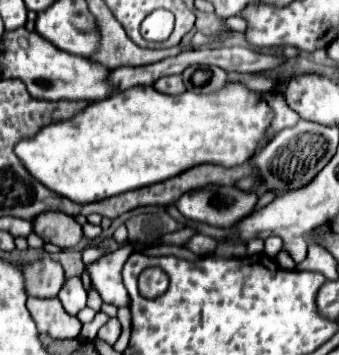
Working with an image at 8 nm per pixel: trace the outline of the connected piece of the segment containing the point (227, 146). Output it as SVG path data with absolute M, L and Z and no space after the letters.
M228 82L220 92L216 94L192 94L192 92L184 92L184 94L178 94L178 96L170 96L170 94L162 94L162 92L156 92L154 86L134 86L134 88L128 88L124 92L118 92L114 94L112 98L108 100L102 100L102 102L94 102L90 106L86 106L82 112L78 112L76 116L72 116L70 120L60 120L60 122L52 122L48 126L44 126L36 136L32 138L24 138L16 144L16 156L20 158L20 162L24 164L24 168L32 174L32 178L36 178L40 184L48 186L48 190L60 194L60 196L66 196L70 198L72 202L100 202L100 200L106 200L110 196L116 196L116 194L124 194L128 190L136 190L136 188L144 188L144 186L150 186L154 182L164 182L196 164L204 164L204 162L210 162L210 164L220 164L220 166L238 166L242 164L244 160L248 160L250 156L254 156L258 152L258 148L262 144L266 144L268 140L264 140L266 136L266 128L270 126L270 120L272 120L272 110L268 108L268 104L260 98L260 94L256 92L250 92L246 90L242 84L234 84L234 82Z

